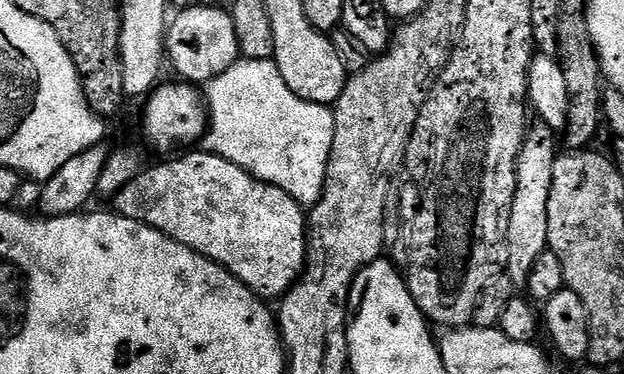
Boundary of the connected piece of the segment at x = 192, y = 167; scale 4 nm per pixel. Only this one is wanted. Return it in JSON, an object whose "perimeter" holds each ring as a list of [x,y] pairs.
{"perimeter":[[[214,152],[207,153],[188,154],[185,158],[176,158],[173,162],[162,163],[161,166],[149,165],[147,168],[141,170],[137,178],[130,180],[128,184],[117,192],[114,199],[114,205],[116,205],[114,206],[115,213],[130,220],[138,220],[155,230],[160,230],[166,236],[178,240],[178,244],[182,244],[186,248],[190,248],[194,252],[206,256],[210,261],[216,262],[219,266],[225,266],[238,281],[246,284],[246,288],[250,288],[256,294],[260,295],[261,298],[265,300],[279,300],[283,298],[291,286],[300,279],[300,275],[304,273],[304,253],[308,250],[305,211],[282,188],[260,182],[257,178],[252,177],[251,174],[246,173],[242,168],[238,168],[238,164],[234,164],[230,160],[218,156]]]}

